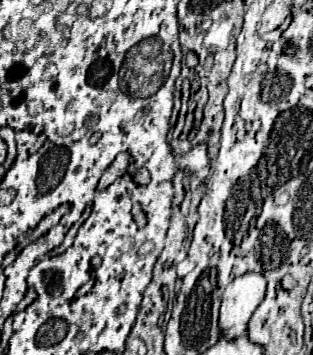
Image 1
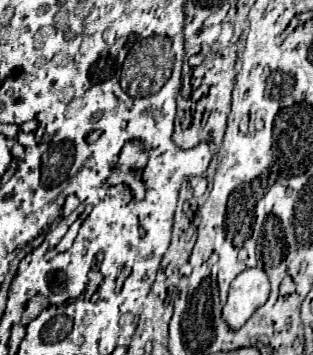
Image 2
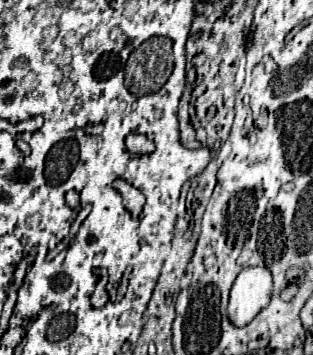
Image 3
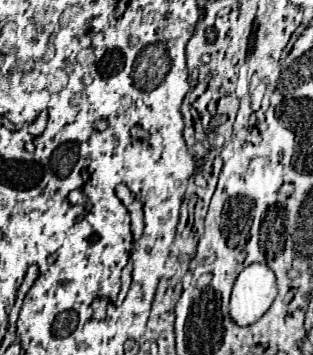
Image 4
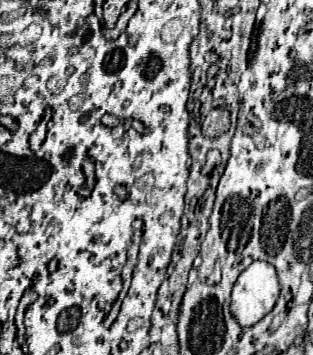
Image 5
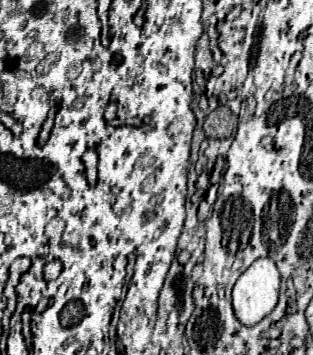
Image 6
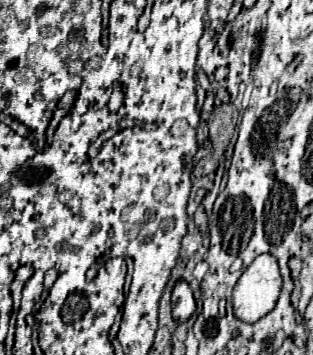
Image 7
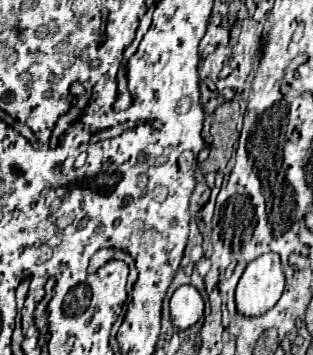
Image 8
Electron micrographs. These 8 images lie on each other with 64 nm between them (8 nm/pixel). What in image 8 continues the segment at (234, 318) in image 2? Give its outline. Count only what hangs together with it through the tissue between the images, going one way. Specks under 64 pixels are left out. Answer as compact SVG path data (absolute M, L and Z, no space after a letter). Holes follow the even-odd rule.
M262 254L244 270L236 288L236 306L244 316L262 316L280 300L284 292L284 272L280 256Z

